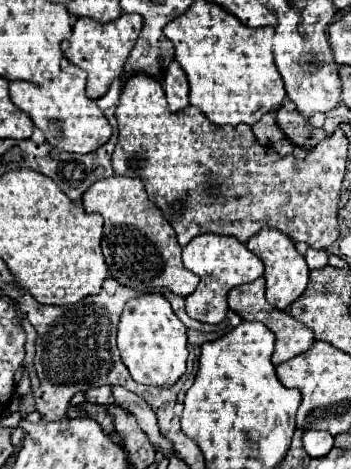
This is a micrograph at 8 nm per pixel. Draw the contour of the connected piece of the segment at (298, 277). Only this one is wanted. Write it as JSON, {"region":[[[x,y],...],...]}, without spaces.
{"region":[[[262,229],[246,245],[266,265],[266,271],[264,271],[264,279],[266,279],[266,301],[272,307],[276,307],[276,309],[286,309],[306,289],[310,269],[308,269],[306,261],[304,261],[304,257],[296,251],[292,239],[288,235],[284,235],[282,231],[278,231],[278,229]]]}

